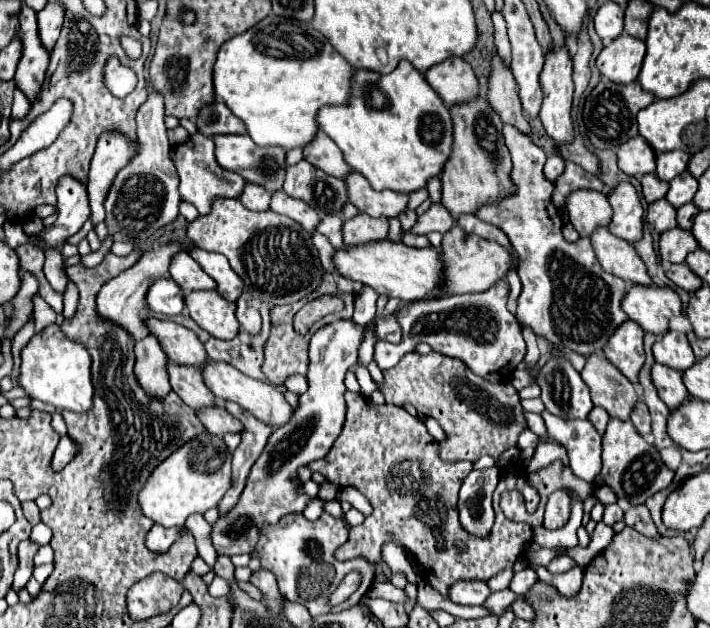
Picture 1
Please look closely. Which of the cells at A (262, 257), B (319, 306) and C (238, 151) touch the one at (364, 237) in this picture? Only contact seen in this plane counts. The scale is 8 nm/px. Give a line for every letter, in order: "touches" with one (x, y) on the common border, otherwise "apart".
A: apart
B: apart
C: apart

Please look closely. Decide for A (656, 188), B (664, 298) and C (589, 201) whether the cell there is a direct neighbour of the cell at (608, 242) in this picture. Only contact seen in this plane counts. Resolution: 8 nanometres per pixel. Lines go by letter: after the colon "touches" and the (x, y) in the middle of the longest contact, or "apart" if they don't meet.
A: apart
B: touches (640, 285)
C: touches (596, 229)

